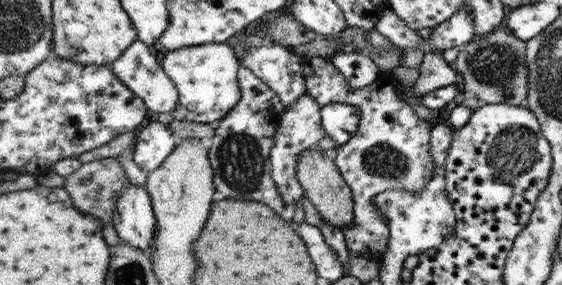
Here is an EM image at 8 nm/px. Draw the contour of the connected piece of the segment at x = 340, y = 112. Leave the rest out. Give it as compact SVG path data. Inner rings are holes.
M332 103L320 106L320 112L323 114L326 134L337 143L337 146L345 145L349 139L355 137L361 113L354 106Z

